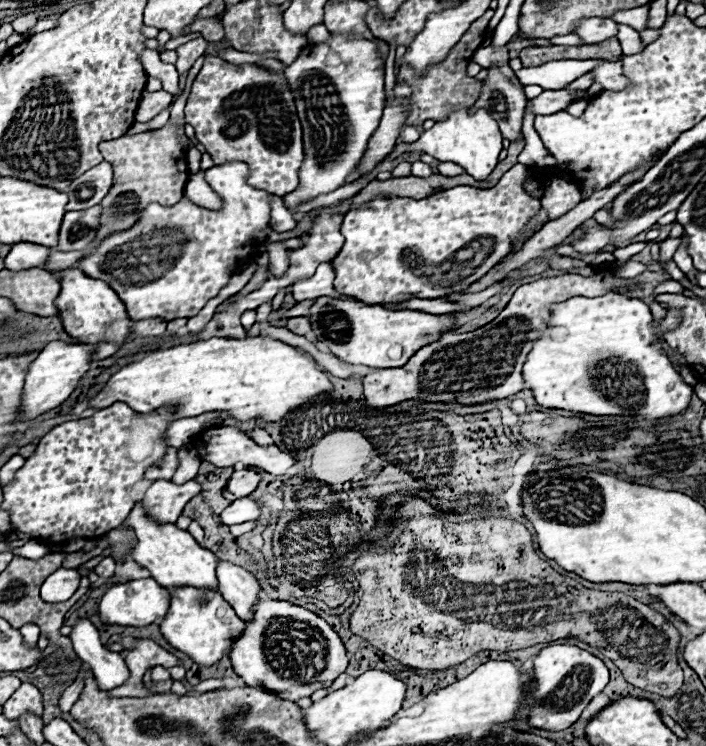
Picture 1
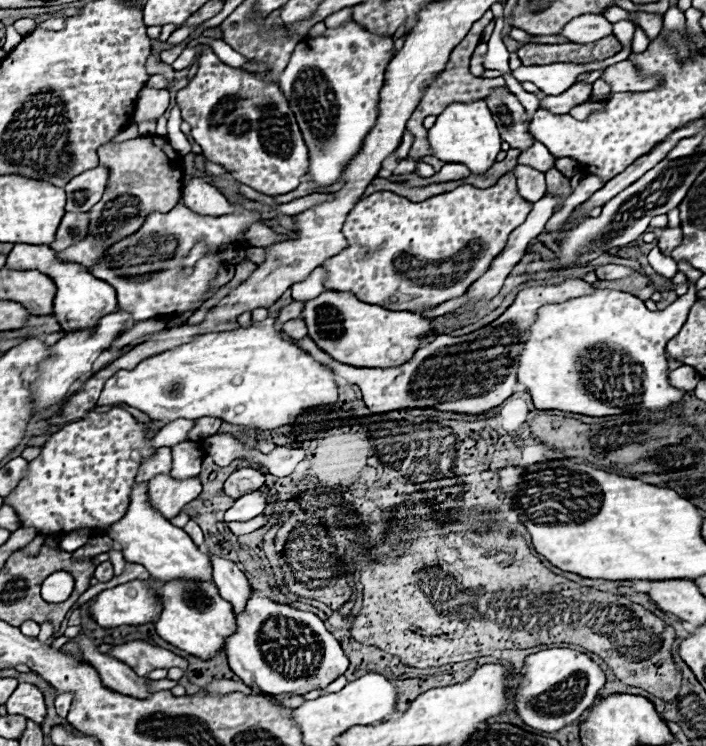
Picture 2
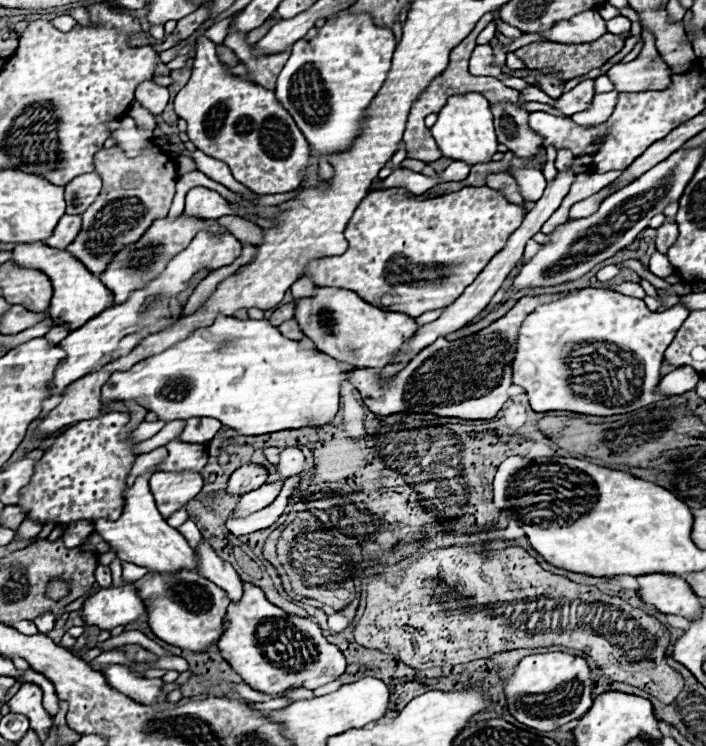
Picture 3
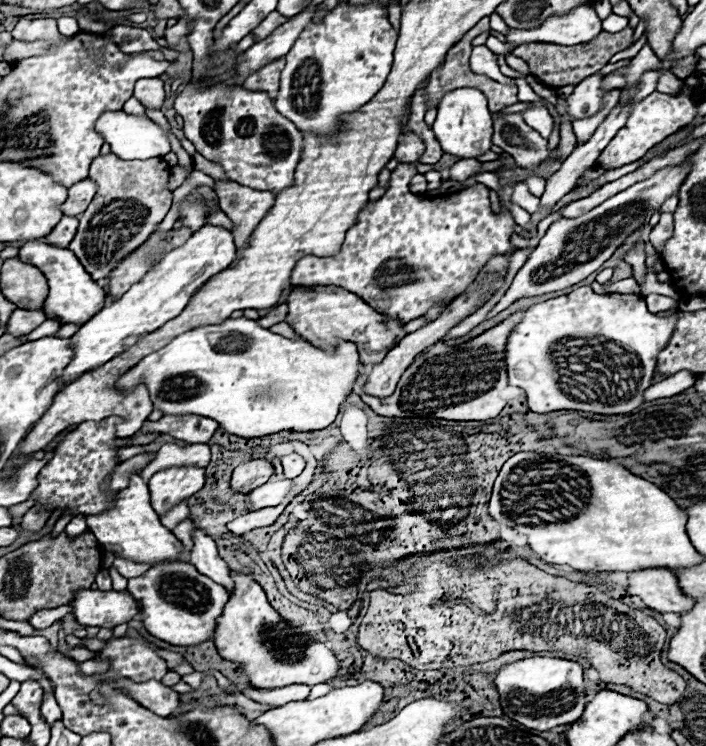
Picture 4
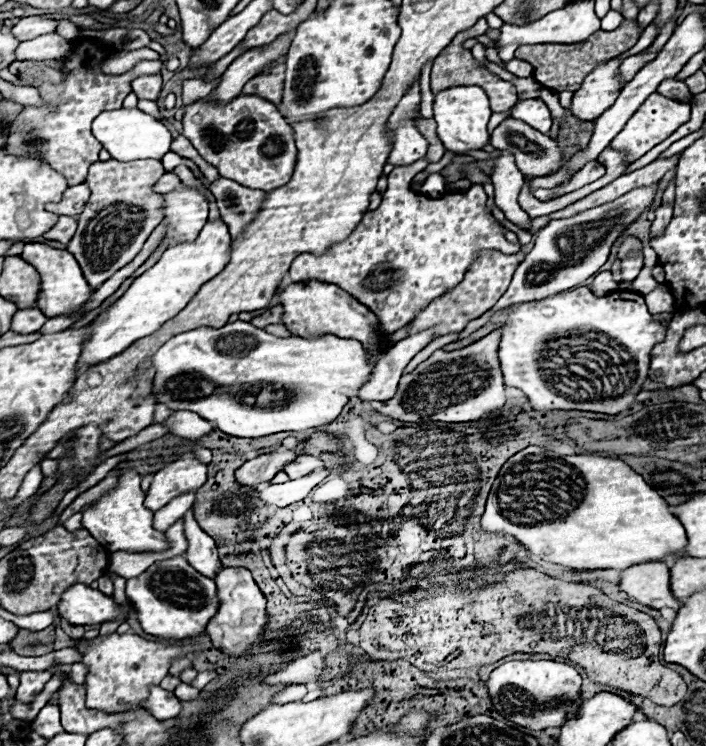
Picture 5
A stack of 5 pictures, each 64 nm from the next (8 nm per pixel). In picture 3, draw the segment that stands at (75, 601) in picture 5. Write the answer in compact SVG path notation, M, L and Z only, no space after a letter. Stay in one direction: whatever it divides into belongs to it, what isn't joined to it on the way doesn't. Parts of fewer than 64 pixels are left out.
M124 584L118 588L102 588L92 594L80 608L80 614L86 624L94 624L100 630L112 630L116 626L138 622L148 610L138 596L136 586Z

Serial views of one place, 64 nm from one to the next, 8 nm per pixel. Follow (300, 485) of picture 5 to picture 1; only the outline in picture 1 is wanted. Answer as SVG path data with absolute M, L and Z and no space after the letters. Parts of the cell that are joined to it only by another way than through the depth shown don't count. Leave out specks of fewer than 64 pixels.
M242 498L242 500L234 500L222 514L220 520L226 526L234 526L234 524L244 524L250 520L256 520L260 516L260 508L256 506L254 500L250 498Z

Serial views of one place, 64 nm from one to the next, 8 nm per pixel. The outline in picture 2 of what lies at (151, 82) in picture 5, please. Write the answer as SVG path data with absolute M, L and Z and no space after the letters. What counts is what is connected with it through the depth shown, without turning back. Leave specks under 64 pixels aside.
M142 88L140 96L136 100L136 112L134 120L156 120L160 118L170 104L170 92L168 90L152 90L152 88Z

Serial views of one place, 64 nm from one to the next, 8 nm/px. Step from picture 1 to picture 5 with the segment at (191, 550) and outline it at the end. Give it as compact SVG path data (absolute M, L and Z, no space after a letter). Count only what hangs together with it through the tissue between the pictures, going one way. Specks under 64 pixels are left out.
M126 470L120 476L120 484L102 496L94 508L88 508L82 518L82 526L108 550L108 552L164 552L170 548L164 532L154 528L154 512L144 506L144 490L140 486L140 474Z

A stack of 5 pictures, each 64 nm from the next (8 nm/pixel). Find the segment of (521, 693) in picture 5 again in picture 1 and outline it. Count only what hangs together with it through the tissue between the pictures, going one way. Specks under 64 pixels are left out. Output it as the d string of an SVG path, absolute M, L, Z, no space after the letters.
M552 644L534 660L534 684L528 700L530 724L544 730L564 730L574 724L588 702L608 684L608 668L592 652L574 644Z

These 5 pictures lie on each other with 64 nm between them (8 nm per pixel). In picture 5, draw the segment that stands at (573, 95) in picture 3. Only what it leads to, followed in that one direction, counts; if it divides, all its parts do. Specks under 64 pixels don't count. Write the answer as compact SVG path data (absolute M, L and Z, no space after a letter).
M614 58L584 78L580 90L574 92L572 106L570 106L570 110L576 118L596 120L604 112L604 108L610 108L614 104L614 100L622 88L616 78L620 64L622 64L622 60Z

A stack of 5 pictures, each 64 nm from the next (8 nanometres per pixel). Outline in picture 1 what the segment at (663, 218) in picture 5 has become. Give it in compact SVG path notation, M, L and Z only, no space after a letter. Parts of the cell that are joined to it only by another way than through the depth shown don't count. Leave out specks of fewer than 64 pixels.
M666 238L666 240L662 240L662 244L660 244L660 262L662 264L672 262L672 256L674 256L678 246L680 246L680 238Z

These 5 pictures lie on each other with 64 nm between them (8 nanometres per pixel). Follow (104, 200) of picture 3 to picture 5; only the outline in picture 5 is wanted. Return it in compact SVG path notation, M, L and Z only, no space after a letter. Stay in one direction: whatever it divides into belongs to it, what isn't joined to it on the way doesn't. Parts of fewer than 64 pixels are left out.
M98 160L90 166L88 186L92 196L78 216L78 230L68 244L68 252L78 260L88 284L98 288L106 282L114 272L134 260L134 256L142 250L146 238L164 218L164 198L154 192L152 186L166 174L160 160L134 160L134 162L118 162L118 160Z

